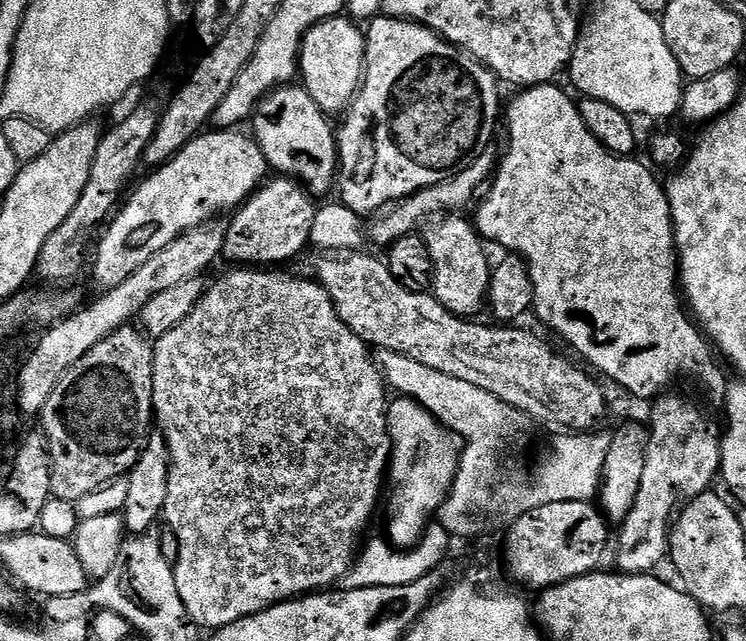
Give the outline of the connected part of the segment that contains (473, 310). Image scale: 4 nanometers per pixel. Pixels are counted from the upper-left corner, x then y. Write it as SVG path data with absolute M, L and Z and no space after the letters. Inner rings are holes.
M444 214L427 221L422 232L424 245L431 260L431 291L453 316L476 318L488 299L493 265L488 264L484 253L485 241L476 231L471 219L463 220L460 214ZM428 228L428 229L427 229ZM425 231L425 232L424 232Z

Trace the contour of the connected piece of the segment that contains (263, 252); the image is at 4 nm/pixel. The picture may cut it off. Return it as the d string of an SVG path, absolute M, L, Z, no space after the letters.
M279 174L265 179L264 183L231 213L229 224L224 228L223 259L233 260L236 266L282 266L286 260L298 255L304 247L309 247L310 230L314 226L314 214L318 204L308 195L308 189L299 180Z

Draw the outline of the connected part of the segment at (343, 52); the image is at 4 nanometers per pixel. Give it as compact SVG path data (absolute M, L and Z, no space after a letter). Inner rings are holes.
M347 15L331 16L328 20L318 21L300 44L299 79L325 114L343 113L360 91L360 81L364 79L366 32L359 26Z

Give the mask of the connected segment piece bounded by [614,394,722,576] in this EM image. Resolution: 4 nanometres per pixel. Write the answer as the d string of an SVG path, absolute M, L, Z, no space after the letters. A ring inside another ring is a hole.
M664 394L659 397L651 405L652 408L652 424L648 428L648 449L646 450L646 467L642 470L642 486L638 486L638 496L634 498L634 506L630 506L630 514L626 514L624 523L619 525L618 532L620 532L620 537L615 537L614 540L614 552L616 548L616 564L615 567L619 569L621 573L630 576L643 576L645 574L652 574L657 571L656 567L660 563L667 561L669 559L670 553L668 550L668 538L672 534L672 526L674 523L674 517L677 515L678 509L685 502L694 499L695 496L700 496L703 492L709 491L713 487L712 483L717 483L718 477L720 476L720 442L722 439L722 432L719 427L715 428L712 425L712 420L699 408L696 404L691 404L688 400L683 400L680 396L668 396L669 394Z

